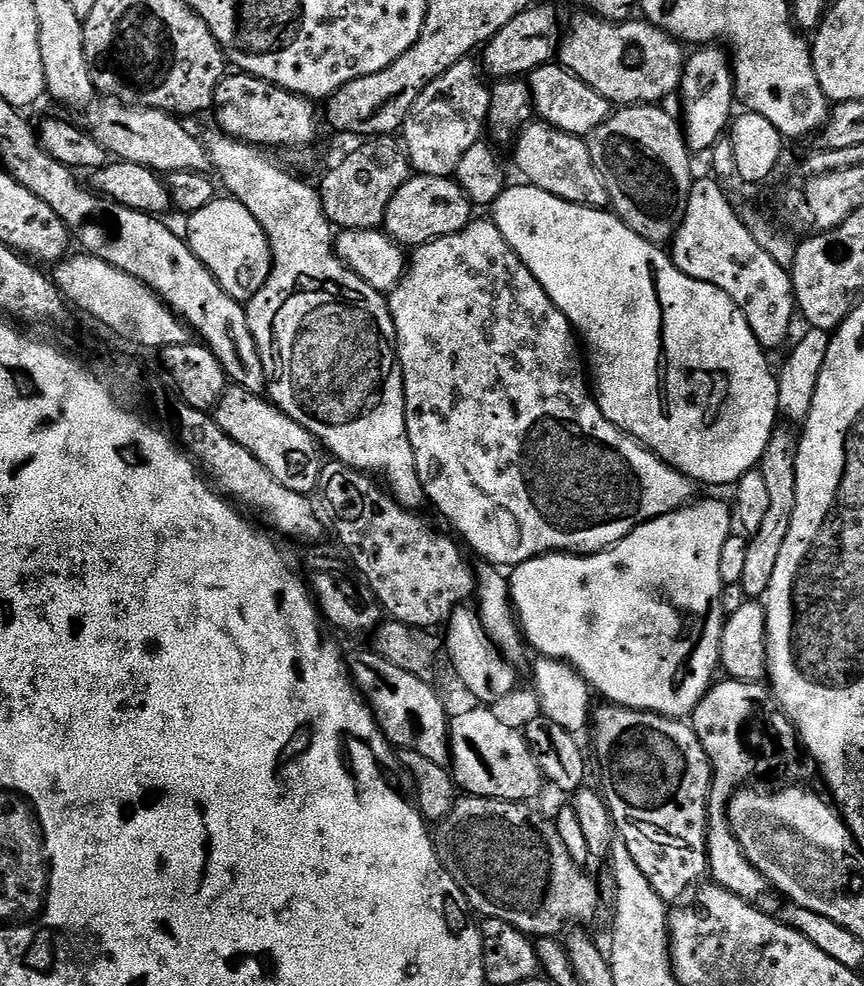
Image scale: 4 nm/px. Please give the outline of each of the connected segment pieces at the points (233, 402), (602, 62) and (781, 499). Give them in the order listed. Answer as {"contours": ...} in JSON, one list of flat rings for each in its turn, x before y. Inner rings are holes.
{"contours":[[[230,386,216,403,214,415,224,433,234,438,234,442,246,446,246,450,250,450,250,454,254,454,254,458,258,458,258,462,262,462,268,473,282,482,282,486,305,494,317,491,322,467,320,441,312,437,310,430,298,426,294,418,287,416,271,400,244,388]],[[584,14,560,37,558,60,569,72,573,72,590,90,598,90,613,106,631,106,634,104,659,105,667,96,675,97,680,90,680,80,684,77,685,49,681,41,669,32,655,28,643,18,629,18,619,22,600,19,596,14]],[[783,426,777,427,758,465,758,471,762,474,762,478,766,478,766,486,770,489,770,511,765,513,758,530,748,540,745,567,740,579,747,599,758,600,767,593,774,566,777,565,778,554,781,553,782,544,785,542,786,534,789,533,796,505,796,457,799,455,800,436]]]}

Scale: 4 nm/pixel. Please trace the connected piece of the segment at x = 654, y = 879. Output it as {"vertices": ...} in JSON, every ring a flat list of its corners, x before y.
{"vertices":[[605,703,603,707,597,712,595,709,590,720,590,733,592,732,592,744,596,747,596,756,600,759,600,776,604,779,602,795,605,804,608,806,608,813,612,815,612,822,619,839,623,840,630,850,634,862,638,862,638,870,642,870,642,874,646,874,650,886,654,886,656,893,663,896,665,901,676,902,672,900,678,899,687,888,693,887,692,889,695,889,709,875,708,833,710,831,710,819,708,820,708,804,710,805,710,793,712,791,712,764,709,762,706,750,691,723,680,718,660,716,656,712,639,712,636,708,621,708,618,704]]}

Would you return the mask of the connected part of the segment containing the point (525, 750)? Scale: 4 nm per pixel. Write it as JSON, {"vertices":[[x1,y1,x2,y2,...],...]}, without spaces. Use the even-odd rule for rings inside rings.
{"vertices":[[472,707,476,708,457,716,455,713,448,725,450,771,457,789,470,796,491,796,493,800,531,801,531,796,539,794,545,779,525,733,495,716,491,707]]}

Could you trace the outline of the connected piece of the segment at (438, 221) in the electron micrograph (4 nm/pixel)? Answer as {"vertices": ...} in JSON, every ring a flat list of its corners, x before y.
{"vertices":[[413,175,402,186,398,194,390,198,384,214,382,231,391,240,408,250,421,248,424,244,450,234,458,234,474,219,474,205,466,198,462,186,451,176]]}

